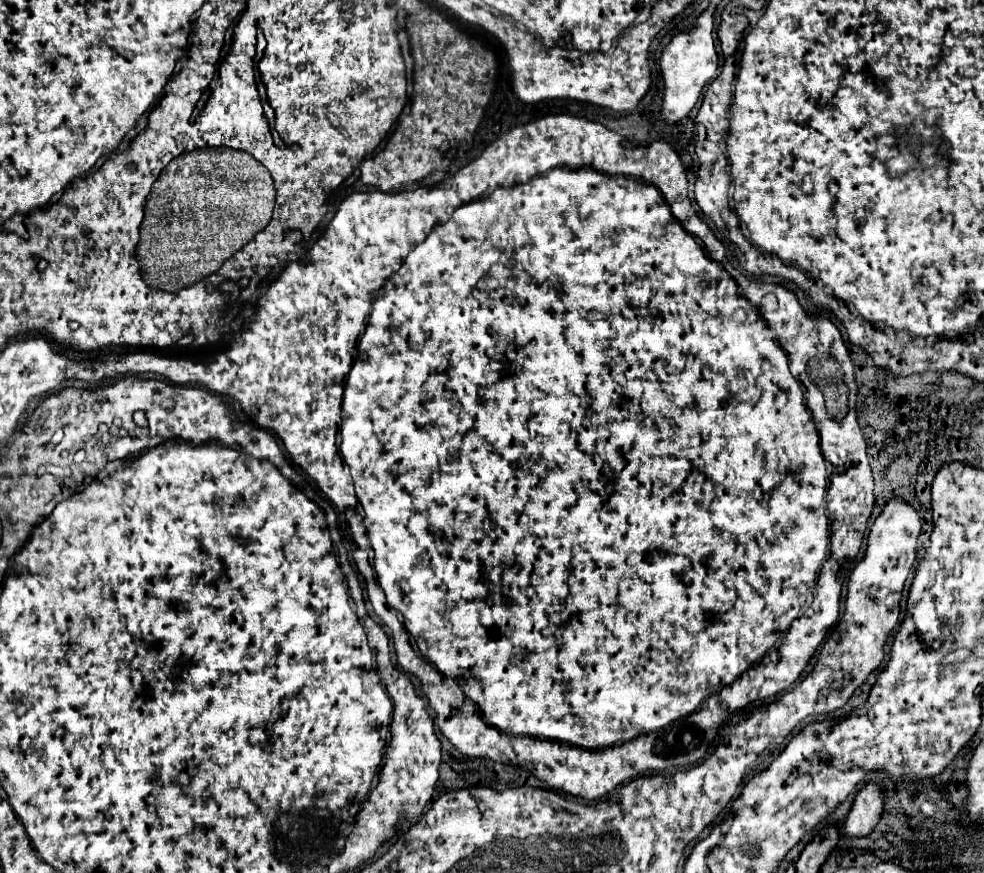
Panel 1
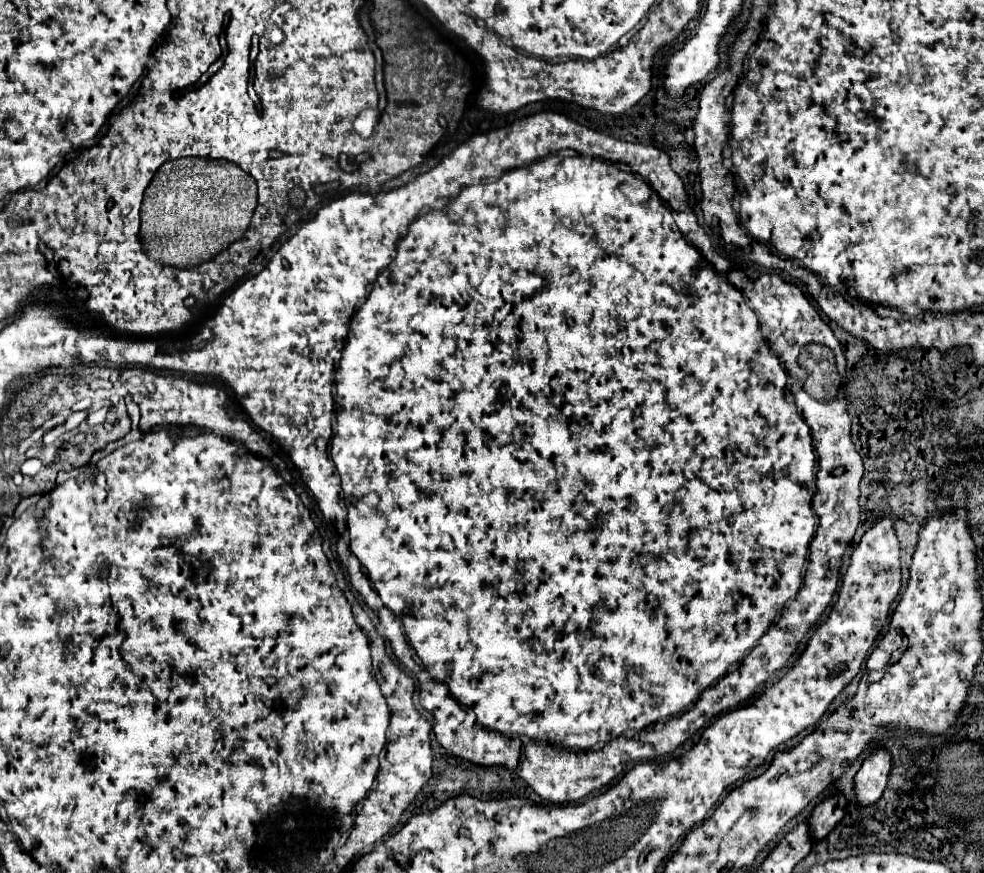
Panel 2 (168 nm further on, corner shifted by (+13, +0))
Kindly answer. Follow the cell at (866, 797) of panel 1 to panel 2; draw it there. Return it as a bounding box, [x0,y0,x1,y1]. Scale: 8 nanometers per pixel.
[855,747,891,807]

